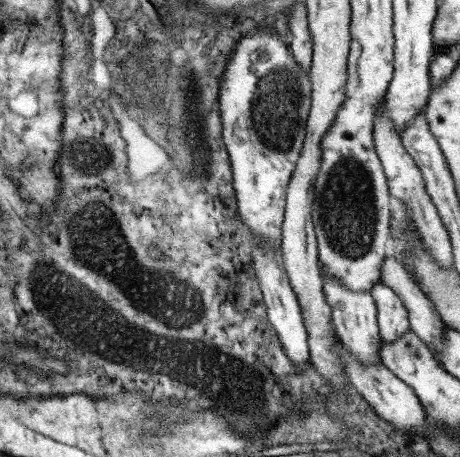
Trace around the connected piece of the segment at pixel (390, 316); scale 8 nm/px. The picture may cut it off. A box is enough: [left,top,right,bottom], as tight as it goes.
[371,281,410,341]

